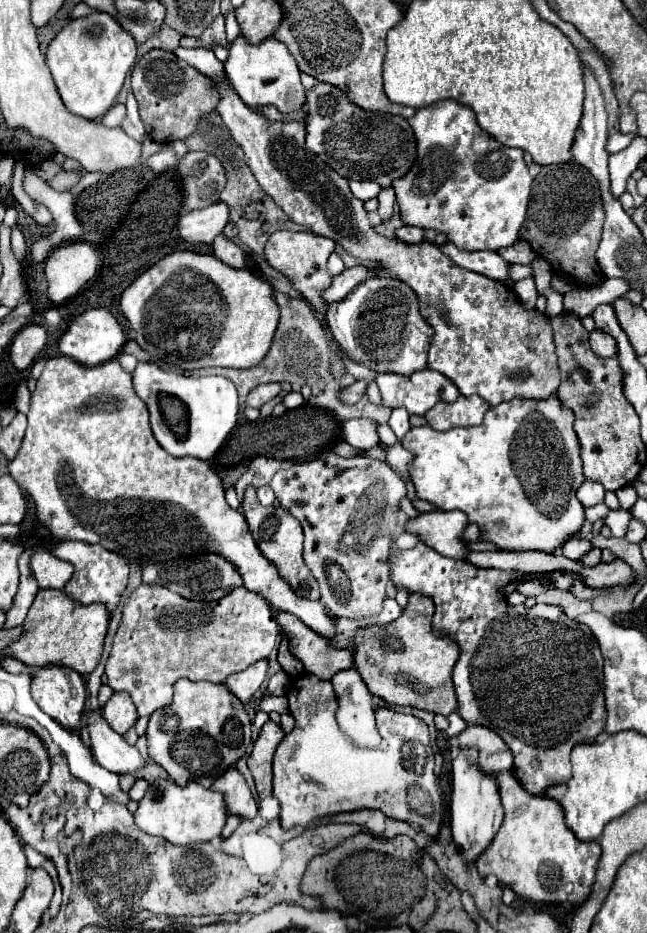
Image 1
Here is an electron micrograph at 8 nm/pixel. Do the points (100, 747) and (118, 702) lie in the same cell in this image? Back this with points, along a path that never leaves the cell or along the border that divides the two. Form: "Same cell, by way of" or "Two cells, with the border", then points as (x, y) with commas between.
Two cells, with the border (101, 709), (102, 714), (105, 716), (107, 723), (113, 728), (113, 731), (123, 736)

